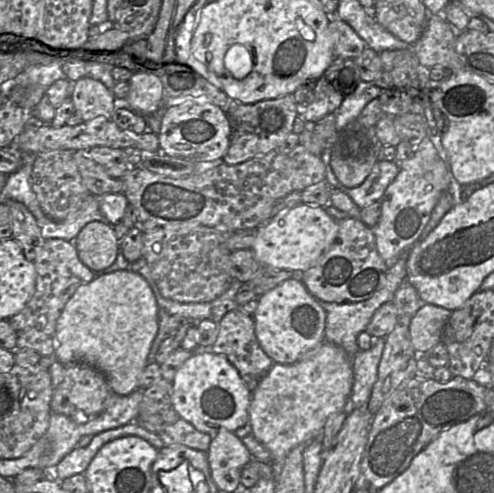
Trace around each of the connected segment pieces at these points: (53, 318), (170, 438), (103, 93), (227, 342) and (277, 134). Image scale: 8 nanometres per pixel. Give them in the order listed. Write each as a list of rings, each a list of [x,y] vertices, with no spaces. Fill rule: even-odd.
[[[58,238],[45,240],[34,264],[35,292],[25,307],[8,321],[17,335],[17,349],[32,349],[42,357],[52,356],[55,351],[56,324],[62,310],[74,292],[81,285],[94,280],[96,274],[80,261],[73,242]]]
[[[181,418],[173,424],[163,423],[158,436],[165,446],[184,445],[204,452],[207,452],[212,439],[210,435],[198,431]]]
[[[91,77],[83,78],[73,83],[72,102],[83,122],[88,122],[97,117],[111,119],[115,108],[119,105],[102,82]]]
[[[239,308],[226,313],[218,322],[218,334],[211,346],[211,352],[223,355],[237,369],[247,389],[253,392],[260,379],[273,365],[273,360],[261,348],[256,335],[253,315]]]
[[[286,95],[254,104],[242,104],[230,99],[226,115],[229,119],[231,135],[229,147],[221,162],[226,165],[236,165],[275,151],[292,132],[297,112],[293,95]]]

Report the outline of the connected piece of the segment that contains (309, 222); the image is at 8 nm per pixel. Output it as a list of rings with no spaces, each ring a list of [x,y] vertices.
[[[300,203],[287,211],[280,211],[256,229],[257,236],[251,250],[261,266],[299,274],[315,265],[334,242],[338,222],[324,207]]]

